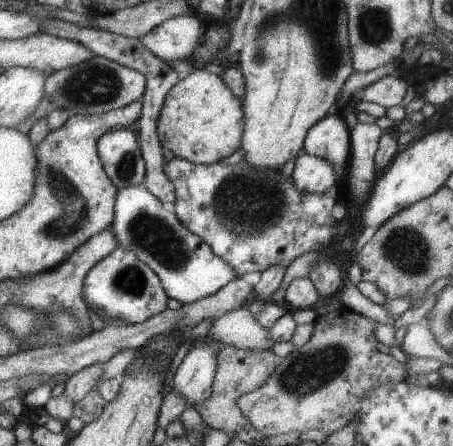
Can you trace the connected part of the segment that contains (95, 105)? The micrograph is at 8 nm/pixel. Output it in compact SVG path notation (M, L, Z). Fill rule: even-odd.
M92 57L80 64L65 67L45 76L43 95L50 100L50 109L69 110L72 115L102 114L139 99L146 88L143 74L104 57Z

